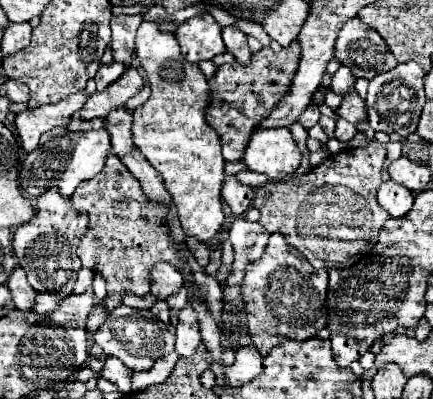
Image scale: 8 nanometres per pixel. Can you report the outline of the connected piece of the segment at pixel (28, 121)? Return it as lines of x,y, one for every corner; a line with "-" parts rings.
82,92
68,96
66,100
60,100
58,104
48,104
42,108
36,108
32,112
22,112
16,116
16,128
22,142
22,148
26,152
32,152
38,146
38,140
44,132
56,128
56,126
68,126
72,114
76,110
82,110
88,96

